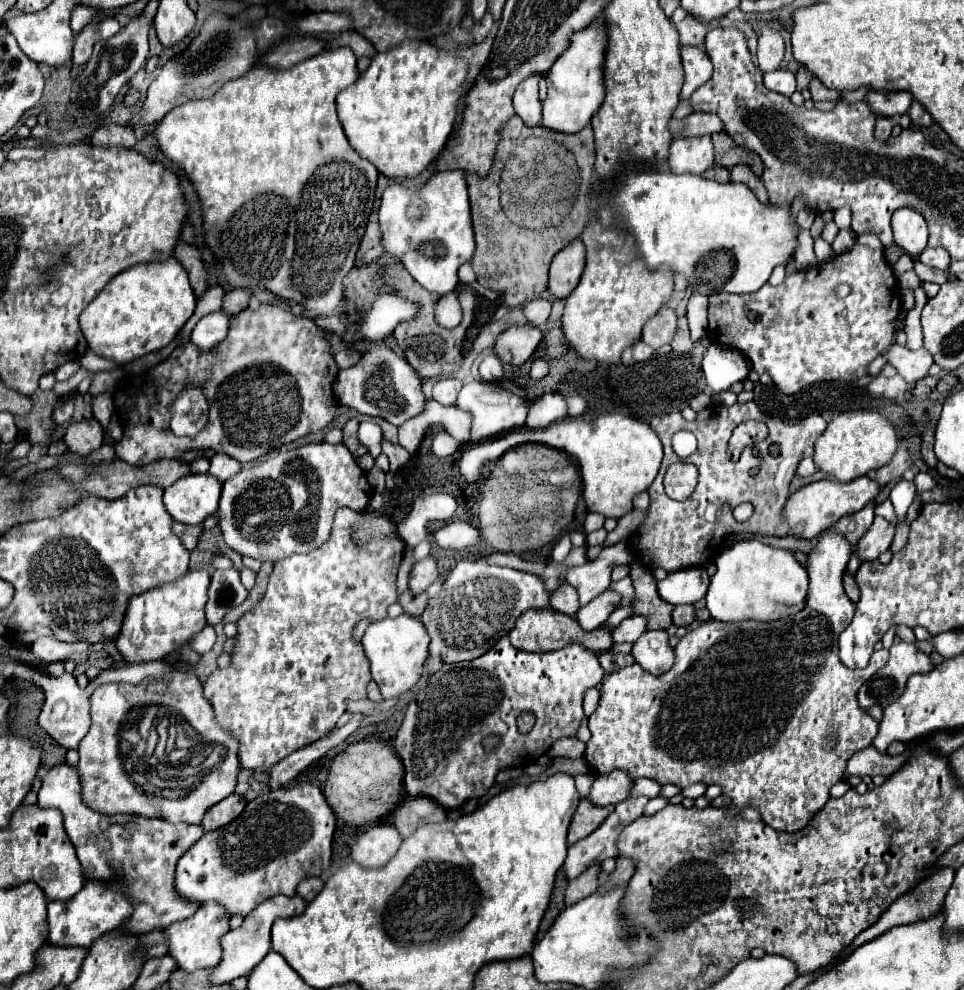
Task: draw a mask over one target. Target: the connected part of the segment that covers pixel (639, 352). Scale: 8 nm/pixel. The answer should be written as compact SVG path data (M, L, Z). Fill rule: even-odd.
M641 340L633 346L633 358L635 358L637 362L649 360L649 358L651 358L651 354L653 354L653 348L651 348L651 346L647 346L647 344L645 344L645 342L641 342Z

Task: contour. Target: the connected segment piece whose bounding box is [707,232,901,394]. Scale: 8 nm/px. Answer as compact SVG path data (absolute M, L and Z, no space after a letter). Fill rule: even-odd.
M867 232L857 236L849 252L839 254L833 260L817 264L813 268L795 270L793 274L787 274L779 286L763 284L757 292L751 294L729 294L723 290L711 294L707 334L713 338L713 342L739 350L757 374L767 372L783 394L795 394L803 386L821 380L851 382L855 376L869 376L867 366L871 360L887 352L895 342L895 318L901 308L897 278L893 276L893 270L885 262L883 254L885 248L877 234ZM841 282L849 284L851 292L847 298L837 300L833 288Z

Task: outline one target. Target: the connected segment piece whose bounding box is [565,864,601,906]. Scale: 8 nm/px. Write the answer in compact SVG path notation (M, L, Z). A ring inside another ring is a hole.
M599 864L591 866L589 870L585 870L585 874L581 874L579 878L571 880L565 888L565 906L573 906L575 902L591 896L597 890L597 872L599 872Z

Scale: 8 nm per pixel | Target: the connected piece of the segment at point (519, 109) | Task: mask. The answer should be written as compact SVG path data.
M529 76L521 86L517 86L513 94L513 108L515 114L525 122L525 126L539 126L541 124L541 100L537 96L539 76Z

